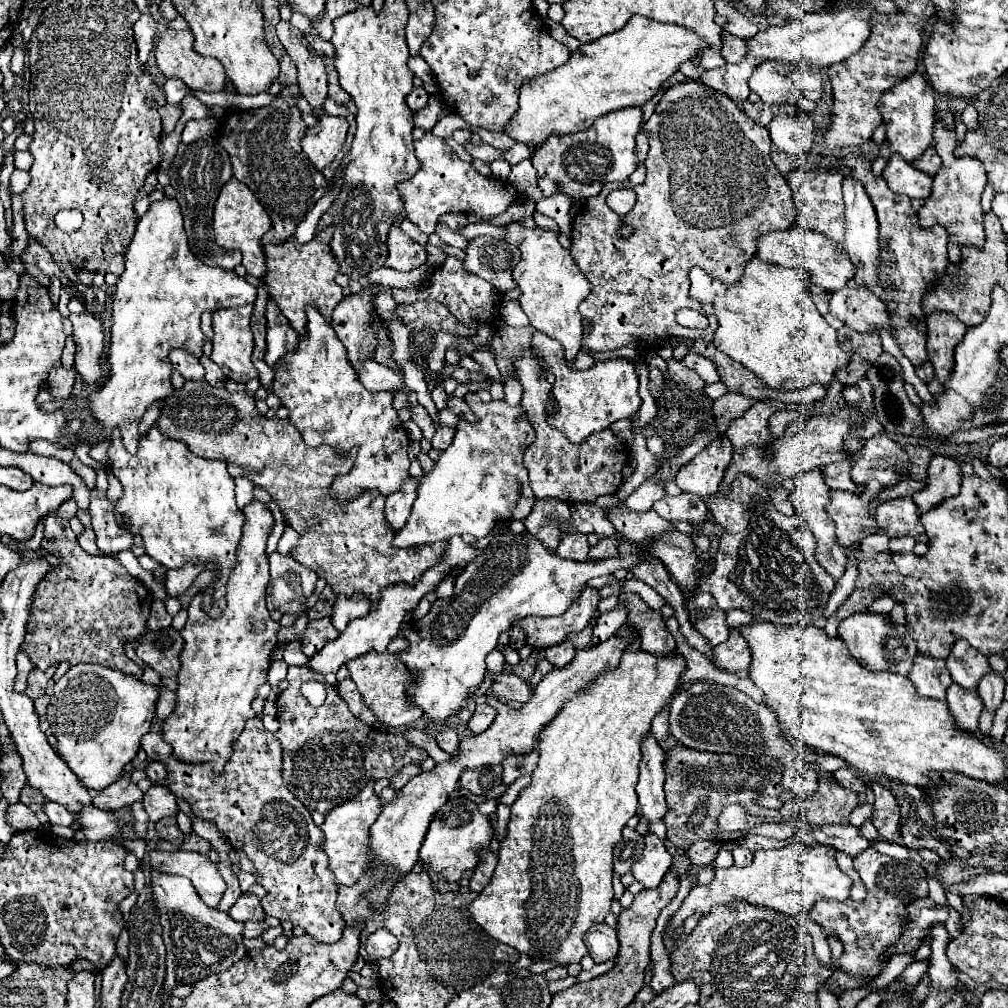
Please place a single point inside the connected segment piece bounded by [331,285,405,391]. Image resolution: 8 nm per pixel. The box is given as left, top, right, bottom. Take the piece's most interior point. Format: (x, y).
(352, 318)

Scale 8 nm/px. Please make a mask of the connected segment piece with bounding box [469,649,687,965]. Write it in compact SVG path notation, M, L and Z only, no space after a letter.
M625 649L617 669L601 673L585 695L571 699L561 709L561 715L549 723L547 731L541 733L539 763L529 787L511 805L507 837L501 841L493 879L469 905L473 919L493 939L533 959L553 959L559 965L579 963L587 955L583 935L593 923L605 921L613 903L613 847L621 841L623 827L639 809L635 785L643 759L641 743L655 715L667 707L681 685L685 669L687 661L679 651L673 655L655 655L641 649Z

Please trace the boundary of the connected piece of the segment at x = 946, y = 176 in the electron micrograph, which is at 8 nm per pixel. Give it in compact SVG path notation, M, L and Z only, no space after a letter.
M943 109L935 113L935 149L943 159L943 167L937 171L933 179L933 193L917 213L919 223L923 227L943 225L951 237L951 241L959 245L975 245L981 247L985 243L984 212L981 209L981 193L987 185L987 171L977 157L957 157L957 137L955 137L955 117L959 117L951 109Z

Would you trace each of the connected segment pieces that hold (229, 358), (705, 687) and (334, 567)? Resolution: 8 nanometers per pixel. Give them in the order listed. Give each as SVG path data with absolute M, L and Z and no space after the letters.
M253 303L243 307L231 307L221 309L213 313L213 353L211 359L223 369L225 377L237 383L247 383L257 377L257 369L251 363L251 351L253 351L253 335L249 329L249 317L253 311Z
M695 681L691 683L689 689L683 689L679 695L673 697L671 701L671 709L669 709L669 733L685 747L689 749L701 749L701 751L713 751L713 753L735 753L735 755L773 755L777 759L781 759L785 771L783 771L783 787L797 793L799 797L809 797L813 795L813 791L817 789L817 771L811 763L801 759L801 751L795 749L793 745L789 745L785 741L785 737L779 731L779 723L775 713L765 707L755 703L753 699L749 699L745 693L727 687L727 685L719 685L713 681Z
M185 381L183 389L173 391L165 399L165 407L161 417L157 419L159 429L175 439L181 439L187 443L187 447L201 457L209 459L221 459L227 463L227 469L233 477L245 475L249 477L255 485L261 485L267 489L267 493L277 499L285 521L301 533L301 539L297 547L293 547L291 555L305 567L313 569L319 577L325 577L327 583L333 587L337 595L353 597L353 593L363 593L369 601L377 601L383 593L385 587L395 585L395 583L405 583L405 585L415 585L423 573L431 567L435 567L439 561L443 561L447 541L437 541L429 545L417 545L409 549L395 549L391 543L395 539L395 529L387 523L385 519L385 495L379 491L363 491L359 497L347 501L347 503L337 503L335 497L329 495L331 483L339 477L351 471L357 455L357 447L353 447L349 453L335 451L329 445L319 445L319 447L307 447L301 433L291 425L285 423L283 419L271 417L265 419L251 407L251 393L229 393L227 389L217 389L211 387L207 381Z

